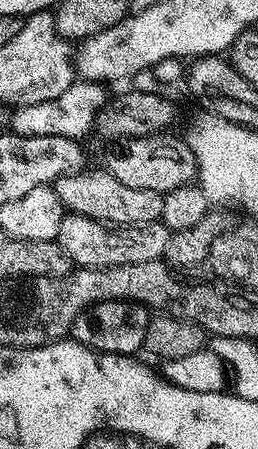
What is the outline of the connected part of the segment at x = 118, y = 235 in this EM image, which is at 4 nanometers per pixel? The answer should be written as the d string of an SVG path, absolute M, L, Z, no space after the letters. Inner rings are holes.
M64 212L57 240L72 266L80 269L108 269L160 260L168 236L169 230L160 220L150 221L144 225L108 227L88 217Z

